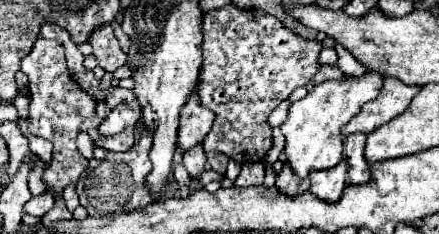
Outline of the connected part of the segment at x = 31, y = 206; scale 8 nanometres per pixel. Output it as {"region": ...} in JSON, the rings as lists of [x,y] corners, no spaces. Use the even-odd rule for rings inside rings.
{"region":[[[49,192],[41,194],[41,196],[35,196],[31,198],[27,204],[25,204],[25,212],[31,214],[31,216],[37,216],[37,218],[43,218],[51,208],[53,208],[53,196]]]}

